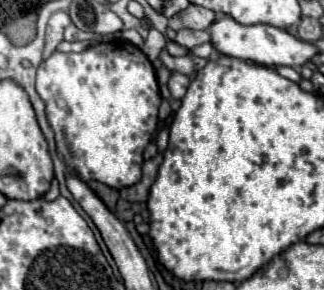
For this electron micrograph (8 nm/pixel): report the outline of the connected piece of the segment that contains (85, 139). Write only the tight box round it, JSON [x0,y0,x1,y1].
[37,41,161,189]

